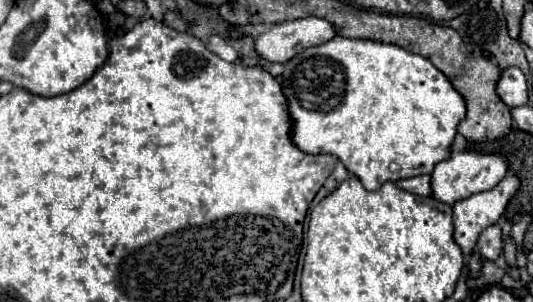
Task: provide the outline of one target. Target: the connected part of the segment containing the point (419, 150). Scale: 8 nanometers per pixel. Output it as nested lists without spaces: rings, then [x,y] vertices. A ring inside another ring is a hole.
[[[336,35],[328,43],[304,49],[290,59],[284,65],[280,83],[282,89],[288,87],[286,105],[292,121],[292,143],[304,153],[336,155],[368,191],[380,189],[386,181],[430,175],[436,163],[448,159],[456,127],[466,115],[466,105],[460,93],[426,57],[380,41],[346,39]]]

